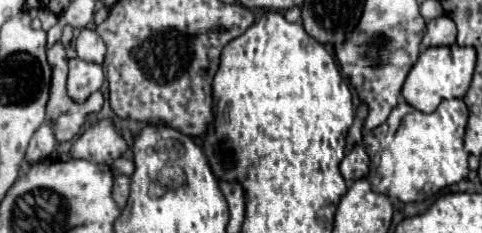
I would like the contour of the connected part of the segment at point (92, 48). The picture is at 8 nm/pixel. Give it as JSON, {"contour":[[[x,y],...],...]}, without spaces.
{"contour":[[[84,27],[82,33],[76,39],[76,53],[84,61],[102,63],[104,61],[104,53],[106,53],[106,47],[104,47],[102,37],[94,29]]]}

